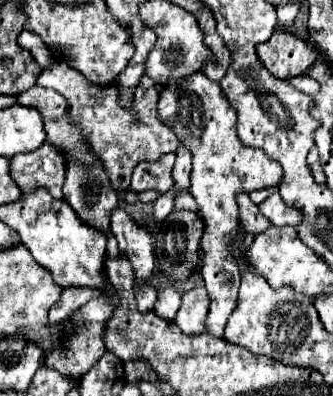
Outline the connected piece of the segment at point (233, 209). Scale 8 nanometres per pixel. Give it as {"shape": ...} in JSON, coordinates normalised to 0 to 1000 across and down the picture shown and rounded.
{"shape":[[[586,184],[580,194],[568,194],[562,225],[538,225],[538,220],[483,225],[477,295],[483,295],[489,311],[502,311],[526,331],[538,356],[562,376],[580,381],[580,432],[574,432],[568,482],[586,497],[586,508],[598,518],[598,538],[616,558],[616,583],[610,583],[610,598],[604,598],[604,629],[610,629],[604,694],[610,694],[616,725],[622,725],[628,750],[634,750],[634,780],[628,780],[628,801],[622,801],[622,841],[640,846],[640,851],[670,851],[676,816],[694,801],[700,780],[712,775],[712,730],[718,730],[718,659],[712,659],[706,634],[700,634],[700,609],[724,583],[712,513],[706,513],[712,477],[736,477],[736,487],[754,487],[754,482],[772,482],[772,477],[832,467],[850,447],[850,427],[832,407],[808,402],[796,381],[766,376],[766,371],[736,371],[718,356],[712,326],[706,326],[712,295],[706,295],[700,275],[688,275],[688,260],[676,255],[676,240],[664,235],[658,210],[634,205],[610,184]]]}

